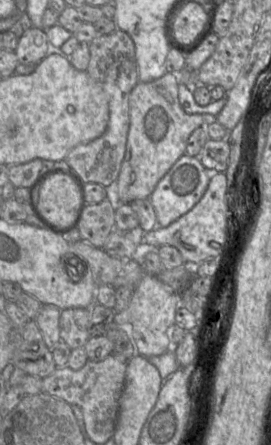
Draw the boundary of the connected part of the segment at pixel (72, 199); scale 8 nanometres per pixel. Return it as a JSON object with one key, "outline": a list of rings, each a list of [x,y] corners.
{"outline":[[[55,173],[41,180],[38,203],[32,209],[43,221],[63,227],[73,222],[79,202],[79,189],[73,179]]]}

